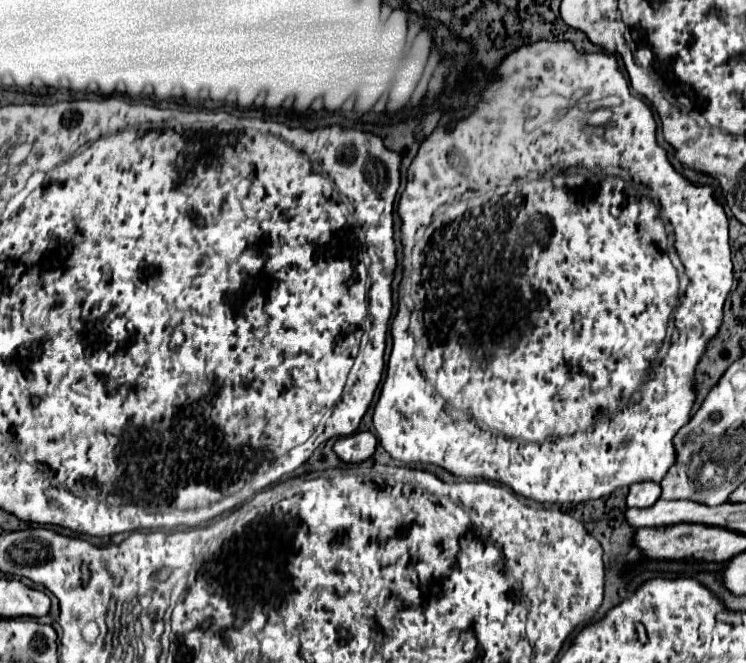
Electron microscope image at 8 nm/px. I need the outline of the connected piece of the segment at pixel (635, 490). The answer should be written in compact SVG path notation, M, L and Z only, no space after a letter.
M644 481L638 485L632 485L626 497L626 505L628 507L638 507L638 509L646 509L648 505L654 505L660 497L662 489L658 483L652 481Z

